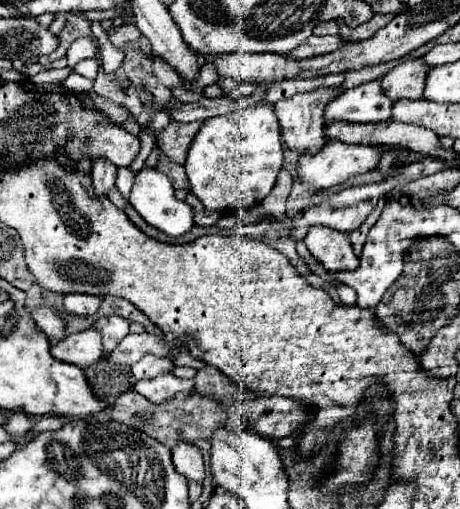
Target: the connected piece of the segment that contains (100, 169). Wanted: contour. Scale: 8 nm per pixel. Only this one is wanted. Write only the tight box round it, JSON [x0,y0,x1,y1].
[91,159,117,195]

